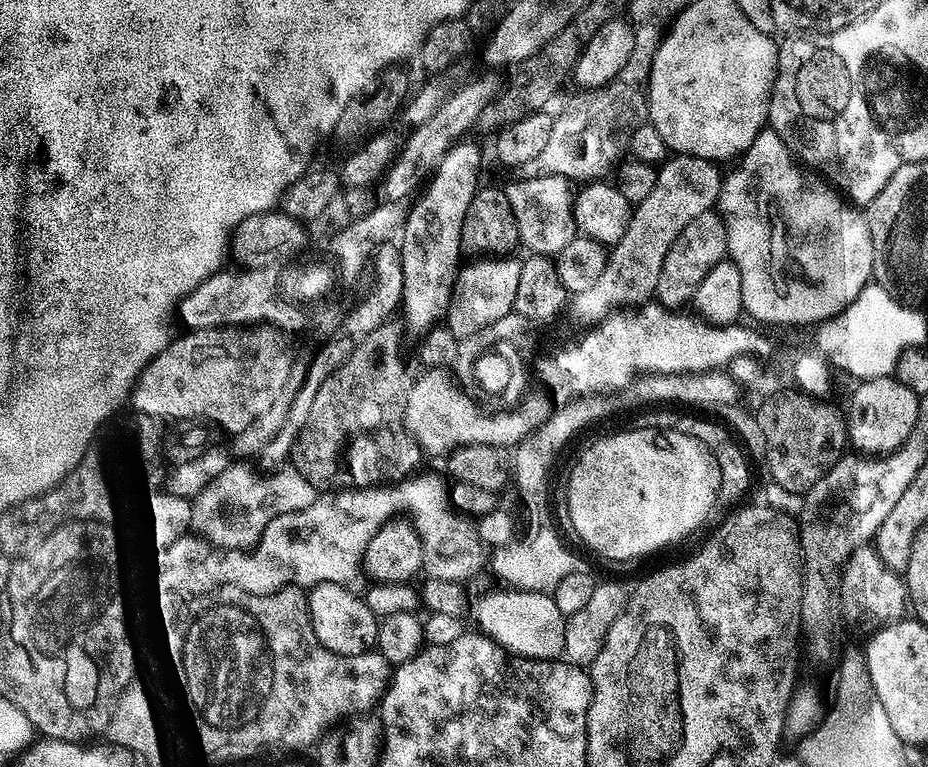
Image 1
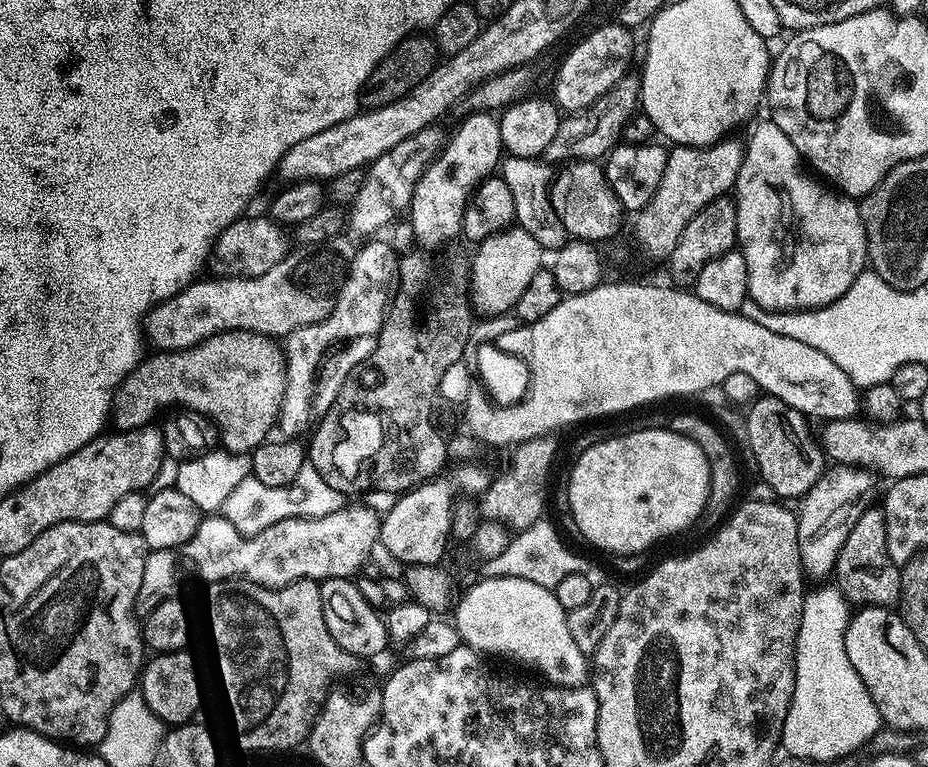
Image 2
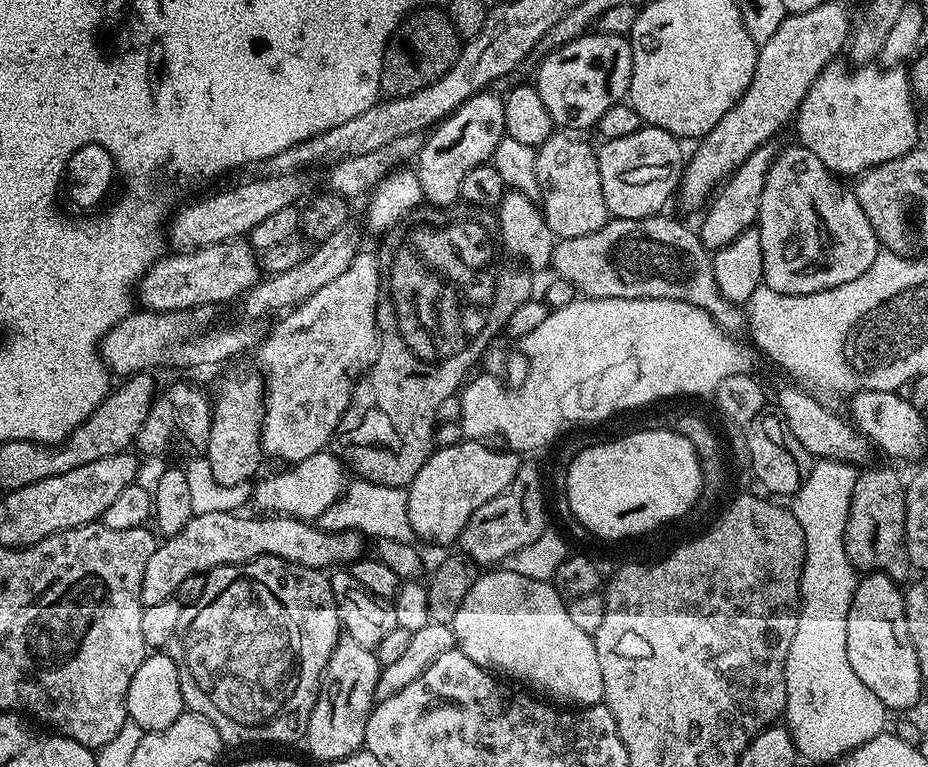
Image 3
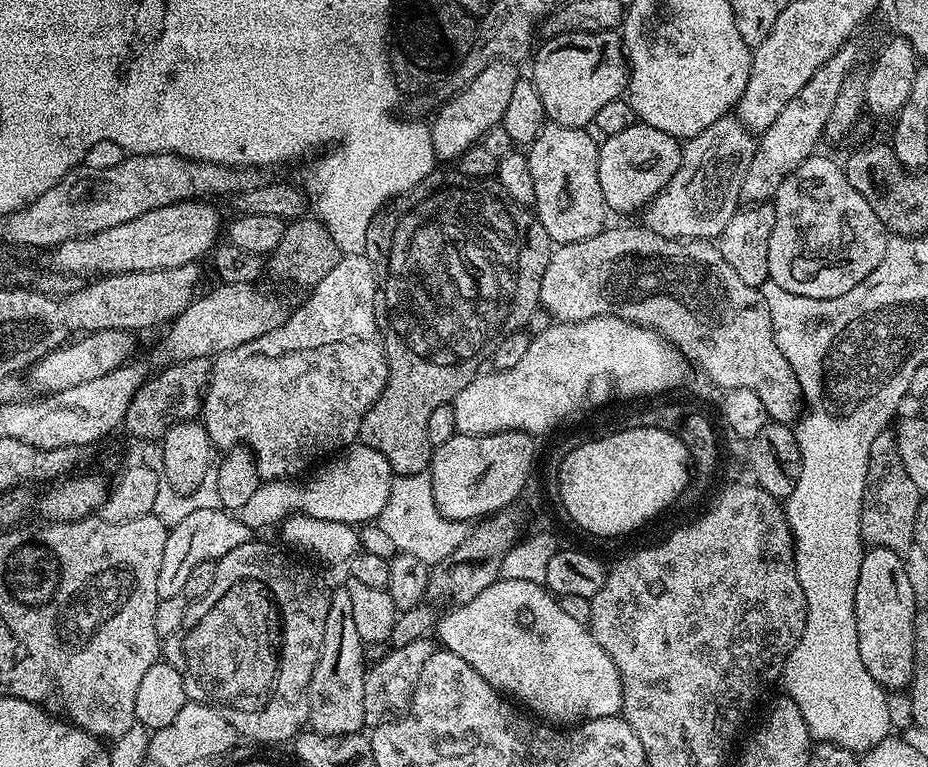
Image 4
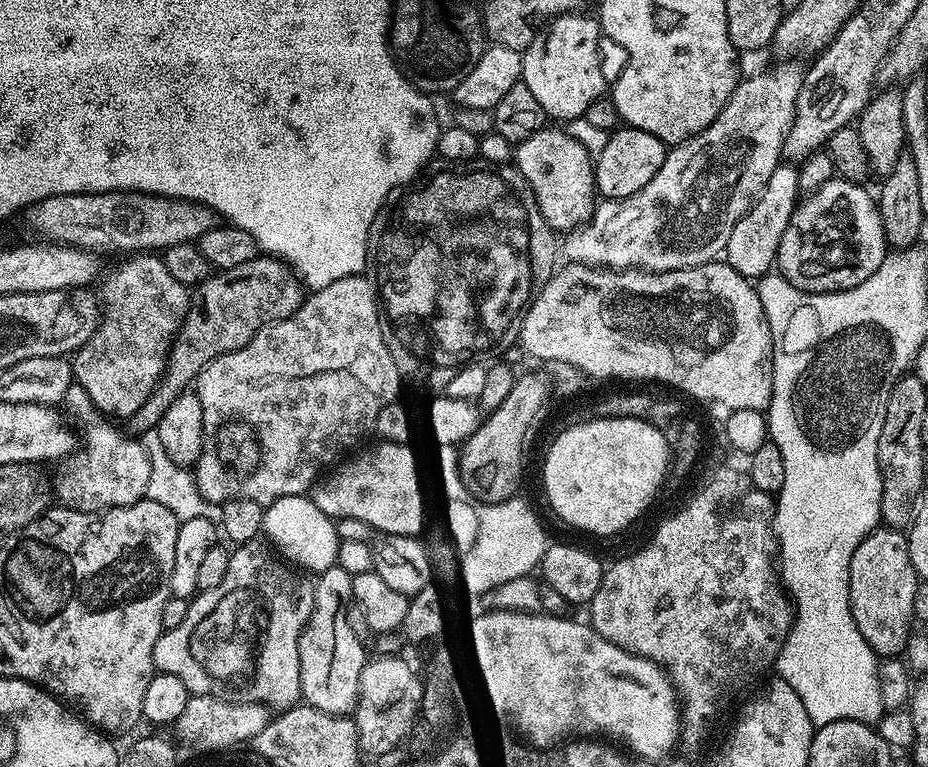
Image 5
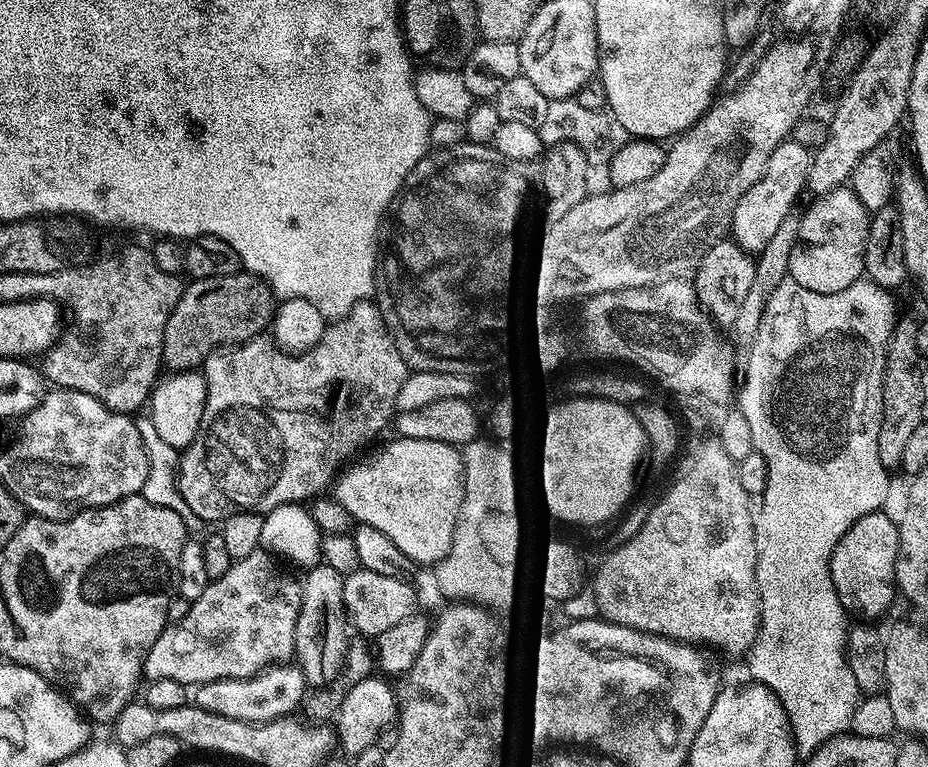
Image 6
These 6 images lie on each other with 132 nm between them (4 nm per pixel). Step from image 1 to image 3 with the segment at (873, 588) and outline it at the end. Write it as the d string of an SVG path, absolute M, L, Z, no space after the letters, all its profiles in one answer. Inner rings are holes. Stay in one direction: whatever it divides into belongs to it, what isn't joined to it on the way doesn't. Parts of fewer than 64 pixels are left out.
M868 468L854 482L854 494L844 531L844 549L853 568L860 574L880 573L891 580L904 582L910 569L908 548L904 544L905 485L892 468Z

